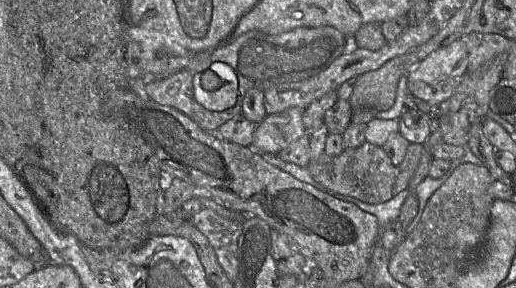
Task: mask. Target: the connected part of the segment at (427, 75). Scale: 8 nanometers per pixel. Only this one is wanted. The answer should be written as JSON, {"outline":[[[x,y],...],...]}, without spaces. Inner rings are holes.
{"outline":[[[457,39],[433,51],[407,74],[408,81],[433,82],[445,78],[460,78],[467,72],[468,51],[465,43]]]}

